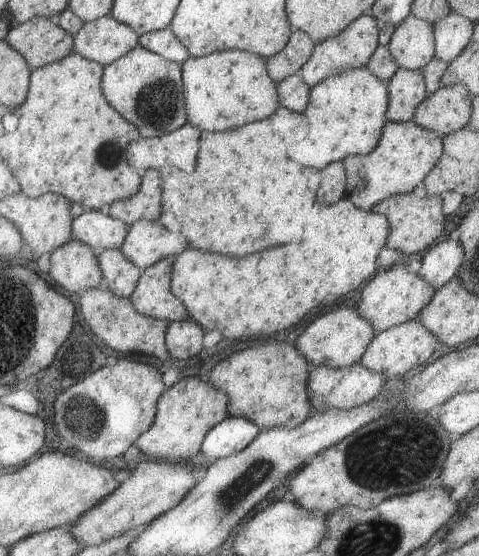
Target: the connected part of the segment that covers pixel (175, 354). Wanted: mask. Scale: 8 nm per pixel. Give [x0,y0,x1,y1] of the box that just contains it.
[164,318,204,358]

